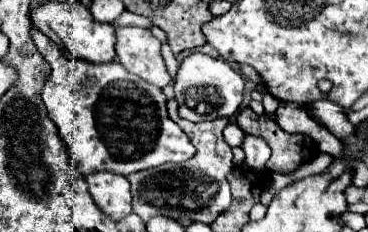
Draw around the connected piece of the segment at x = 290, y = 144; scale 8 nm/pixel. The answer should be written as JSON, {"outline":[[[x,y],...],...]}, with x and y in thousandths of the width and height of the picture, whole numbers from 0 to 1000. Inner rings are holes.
{"outline":[[[677,461],[660,470],[644,496],[644,539],[666,573],[688,573],[698,591],[715,591],[742,668],[726,694],[731,737],[753,746],[796,746],[813,711],[840,703],[861,668],[861,625],[834,582],[791,582],[774,573],[747,522],[736,522],[726,496],[693,496]]]}

